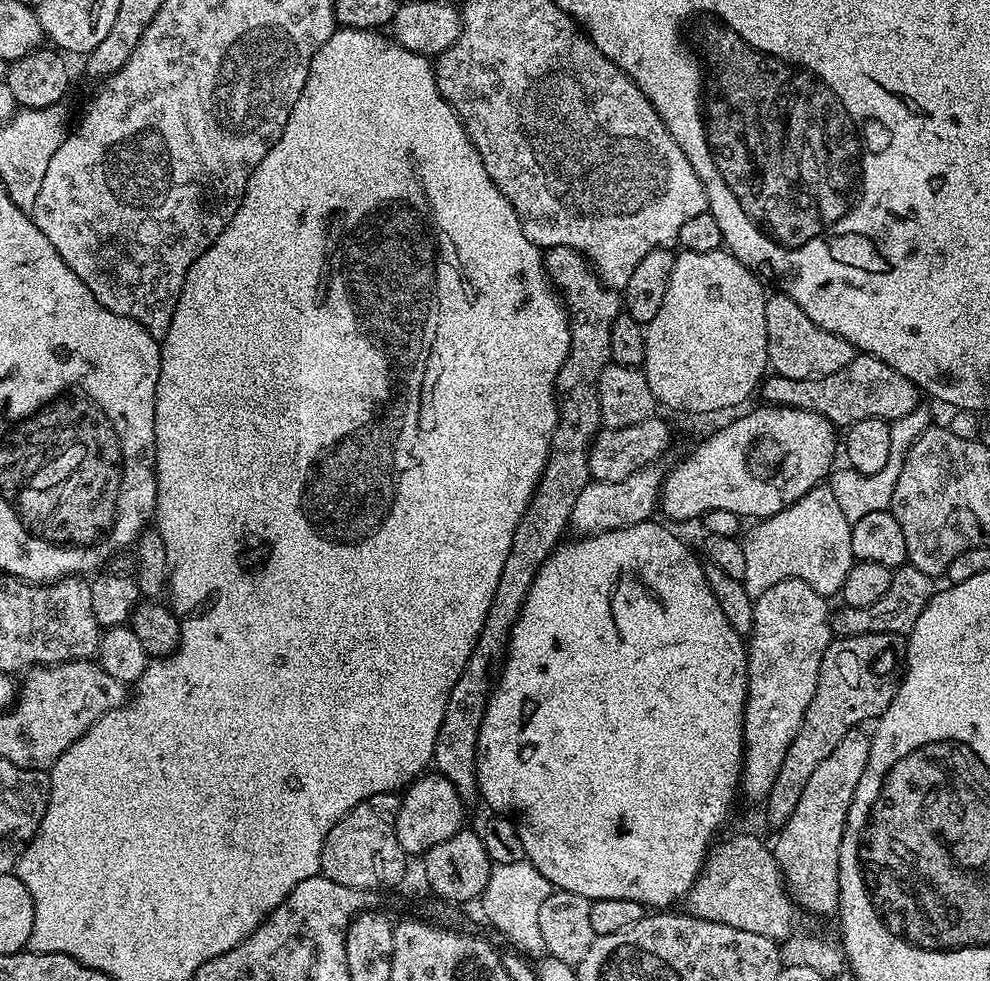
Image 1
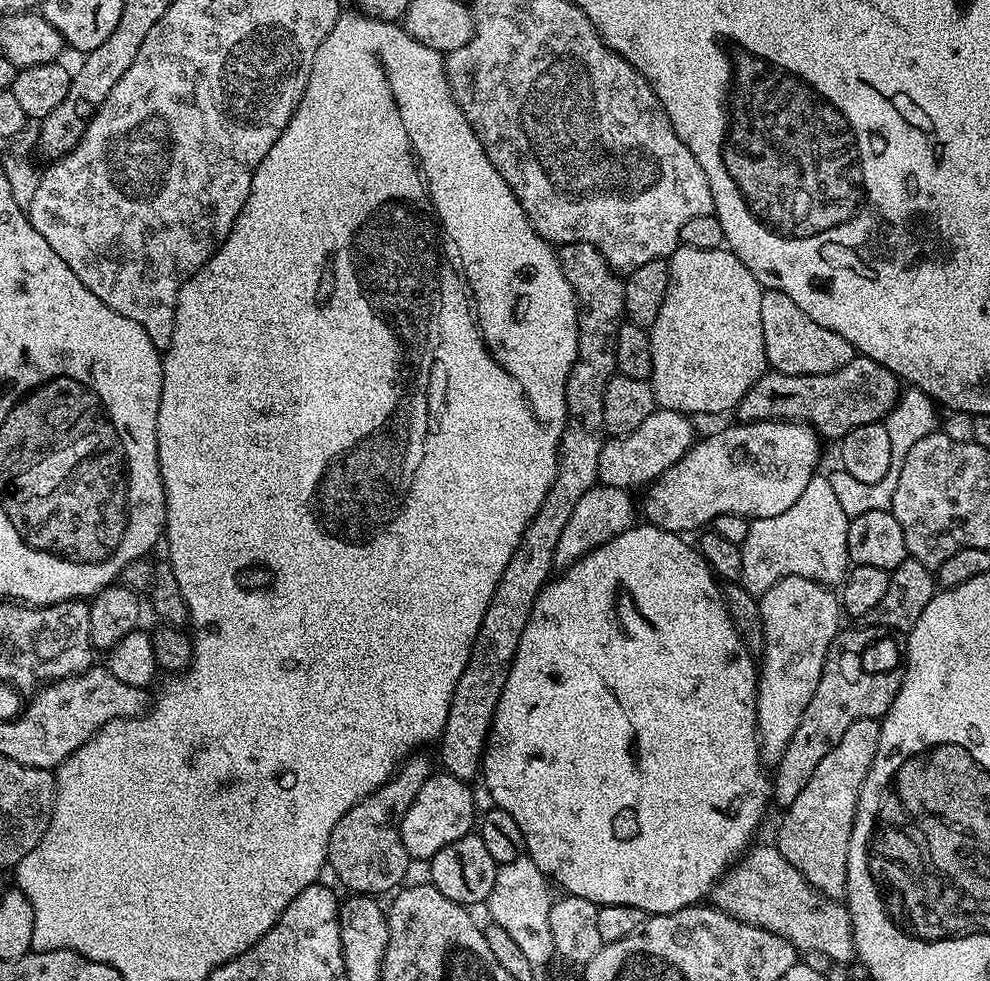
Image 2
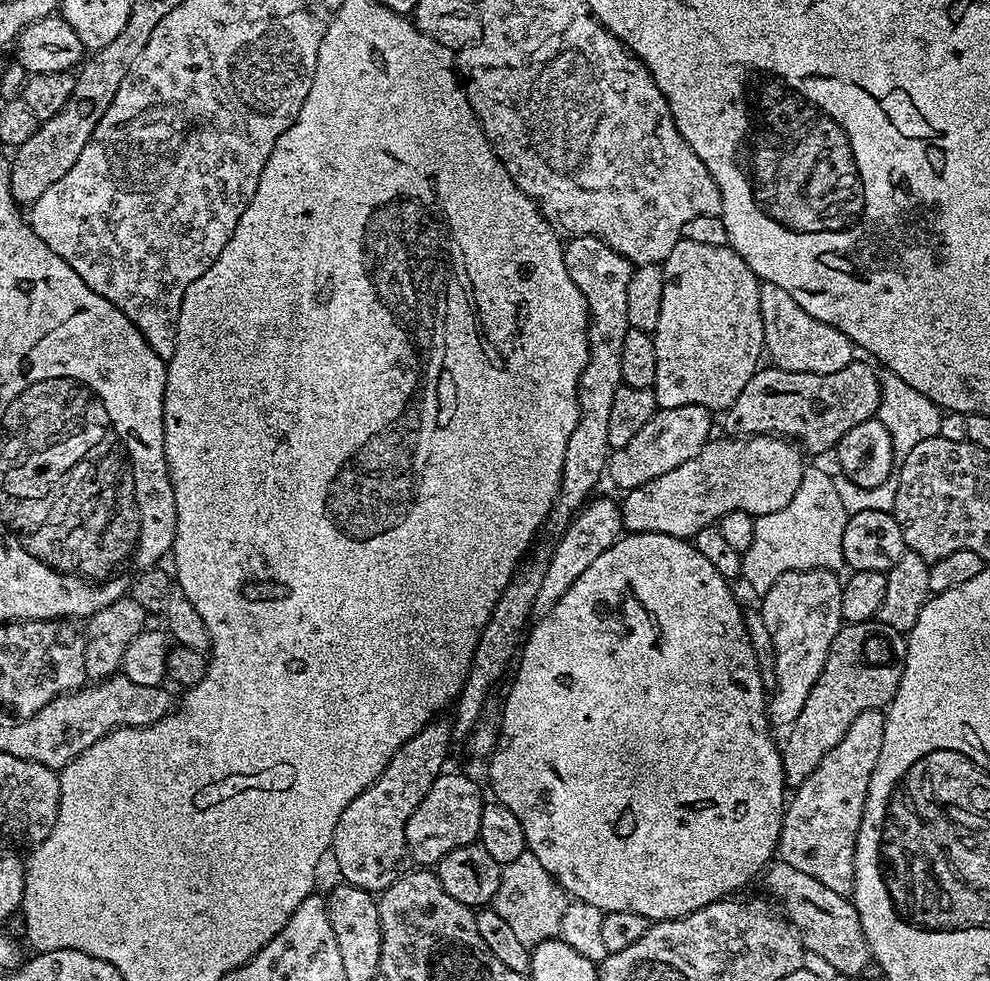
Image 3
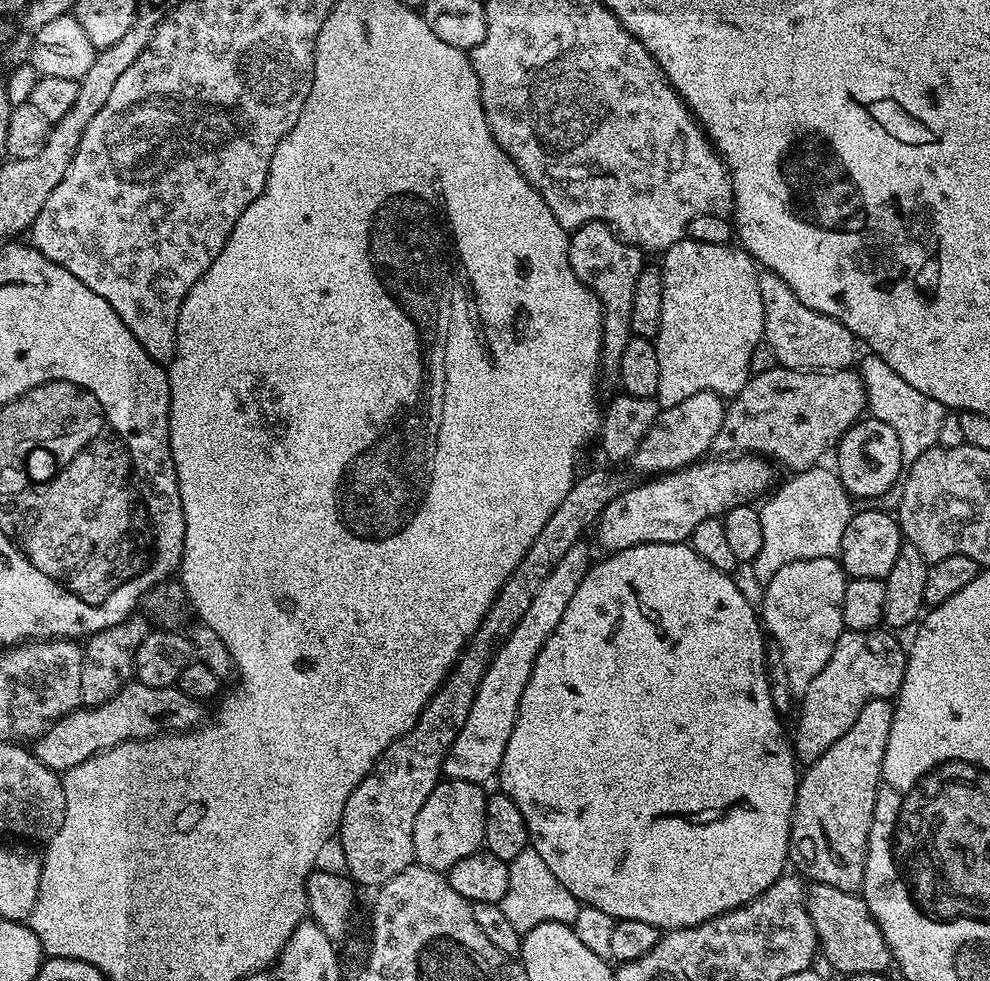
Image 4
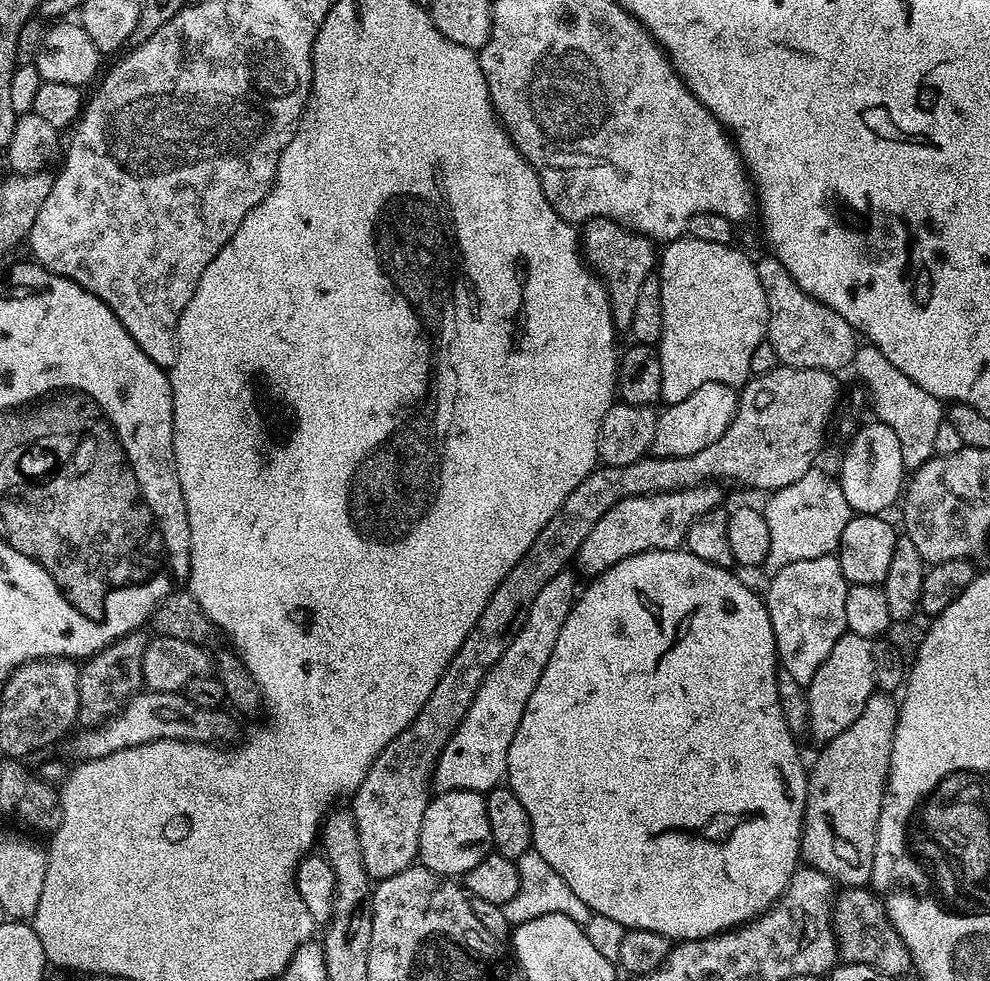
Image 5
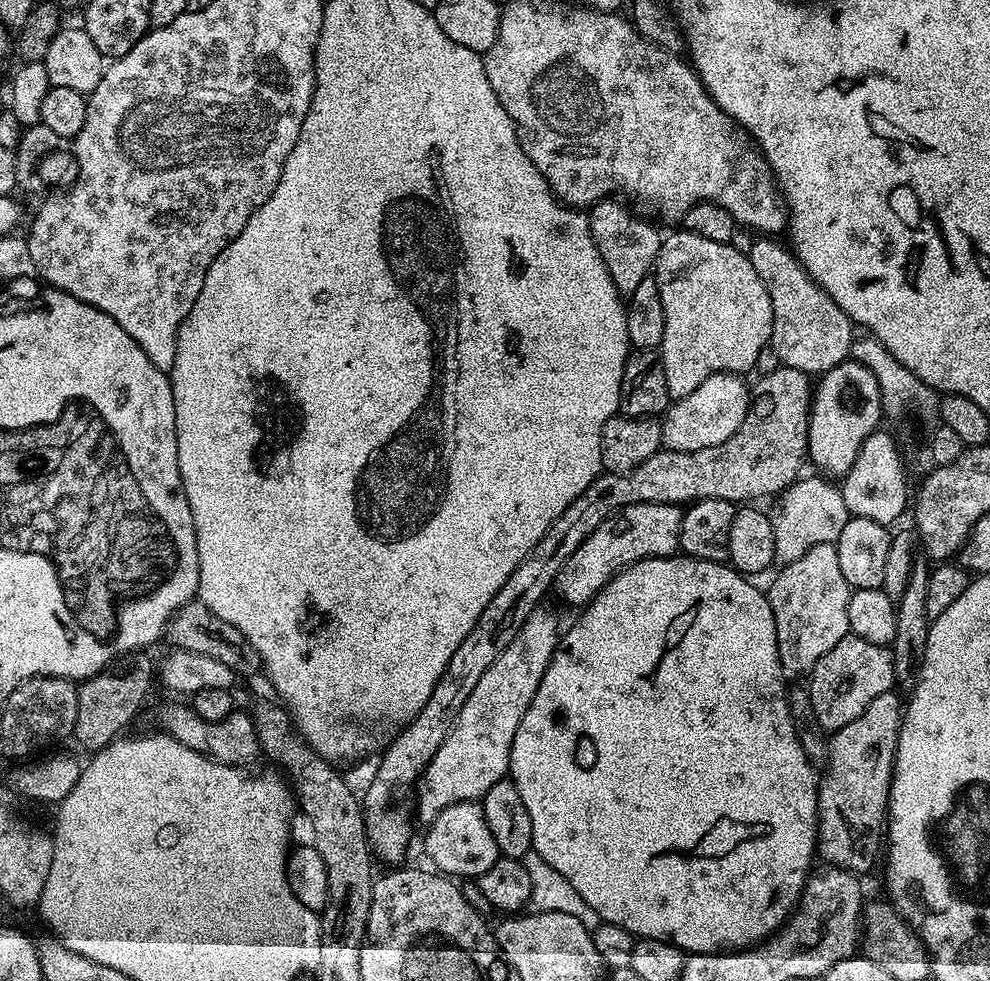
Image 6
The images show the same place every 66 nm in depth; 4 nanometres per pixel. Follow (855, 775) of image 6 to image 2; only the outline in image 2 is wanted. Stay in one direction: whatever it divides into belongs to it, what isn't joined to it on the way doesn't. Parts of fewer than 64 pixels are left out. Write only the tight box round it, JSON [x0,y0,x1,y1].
[774,718,880,901]

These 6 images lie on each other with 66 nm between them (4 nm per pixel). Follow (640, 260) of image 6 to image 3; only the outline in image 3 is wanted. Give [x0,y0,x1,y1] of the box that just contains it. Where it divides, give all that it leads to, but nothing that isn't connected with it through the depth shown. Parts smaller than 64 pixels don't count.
[543,236,633,538]

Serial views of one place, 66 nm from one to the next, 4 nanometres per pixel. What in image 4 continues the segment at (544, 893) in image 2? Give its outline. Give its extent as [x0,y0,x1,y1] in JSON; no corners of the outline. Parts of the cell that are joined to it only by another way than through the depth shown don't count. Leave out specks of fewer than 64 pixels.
[499,846,582,934]

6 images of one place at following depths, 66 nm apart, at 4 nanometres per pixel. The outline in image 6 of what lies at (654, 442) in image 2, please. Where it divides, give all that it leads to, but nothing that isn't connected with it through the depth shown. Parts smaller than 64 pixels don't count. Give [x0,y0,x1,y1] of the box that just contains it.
[661,372,750,452]

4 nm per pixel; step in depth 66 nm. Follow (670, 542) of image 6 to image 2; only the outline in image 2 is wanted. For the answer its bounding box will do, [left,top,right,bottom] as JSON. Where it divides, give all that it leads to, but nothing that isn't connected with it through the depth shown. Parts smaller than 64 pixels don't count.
[642,420,821,534]

